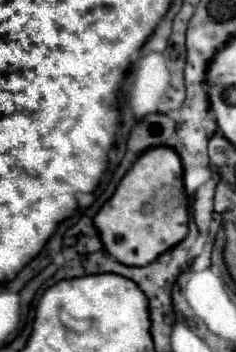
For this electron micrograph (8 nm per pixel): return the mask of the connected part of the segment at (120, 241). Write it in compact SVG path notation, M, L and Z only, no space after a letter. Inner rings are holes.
M152 147L142 153L122 177L114 195L94 217L104 249L120 263L144 267L164 251L178 245L188 233L186 193L182 185L182 163L174 149Z

